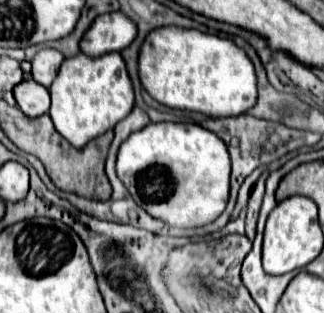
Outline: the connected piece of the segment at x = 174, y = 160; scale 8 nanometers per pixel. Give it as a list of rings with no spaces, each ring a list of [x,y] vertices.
[[[150,123],[132,133],[120,145],[116,173],[148,215],[172,227],[204,227],[216,221],[230,197],[226,143],[196,123]]]

